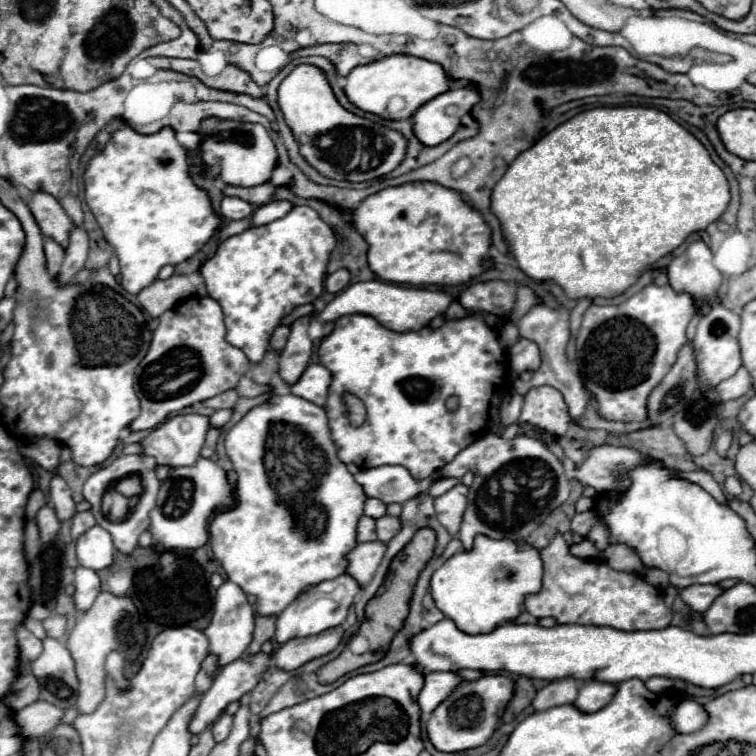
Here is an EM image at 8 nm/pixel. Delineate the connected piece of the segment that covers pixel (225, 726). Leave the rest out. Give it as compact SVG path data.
M221 714L221 716L211 724L211 732L213 732L215 742L223 742L223 740L229 736L231 724L233 724L233 716L229 716L229 714Z

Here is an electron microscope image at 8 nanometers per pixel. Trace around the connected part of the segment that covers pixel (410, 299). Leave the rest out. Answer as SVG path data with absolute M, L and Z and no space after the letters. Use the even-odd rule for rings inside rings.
M369 280L369 282L357 282L347 286L341 294L337 294L321 312L321 324L335 322L337 318L345 314L369 314L377 318L385 328L395 332L409 332L409 330L421 330L425 328L433 318L441 316L449 304L453 302L453 296L443 290L425 290L425 288L403 288L399 284Z

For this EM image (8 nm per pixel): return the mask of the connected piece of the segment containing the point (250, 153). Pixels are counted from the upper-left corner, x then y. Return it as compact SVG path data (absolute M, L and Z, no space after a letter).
M203 118L197 130L201 136L199 154L207 168L217 168L219 178L231 186L265 184L277 164L277 150L269 132L261 124L225 122L225 118Z

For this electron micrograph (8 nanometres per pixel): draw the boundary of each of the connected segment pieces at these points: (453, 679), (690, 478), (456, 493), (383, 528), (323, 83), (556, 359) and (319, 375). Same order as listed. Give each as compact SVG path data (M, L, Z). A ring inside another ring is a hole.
M429 672L425 674L425 686L417 696L421 714L431 714L461 682L457 672Z
M673 470L673 474L677 474L677 478L685 478L687 482L693 482L697 486L701 486L705 492L709 492L717 502L721 504L727 504L727 496L723 494L723 488L707 474L707 472L681 472L681 470Z
M457 484L449 492L435 498L437 518L451 536L457 536L457 532L459 532L461 518L463 518L465 506L467 506L467 492L469 492L467 486Z
M383 516L377 520L377 538L381 542L389 542L399 532L399 518Z
M297 66L281 82L277 102L299 144L299 154L325 178L369 182L395 170L405 156L407 140L387 126L343 110L335 100L325 74L315 66Z
M535 304L519 322L517 322L517 328L519 328L519 334L523 338L529 338L533 342L537 342L539 350L541 350L541 366L539 370L531 376L531 380L523 382L523 380L515 380L513 388L519 392L519 394L525 394L529 388L533 386L553 386L557 388L563 398L565 398L565 404L569 408L569 416L571 416L571 422L579 424L583 414L585 414L585 408L589 404L589 394L585 390L585 386L581 386L581 378L575 370L575 364L569 362L567 358L567 342L569 342L569 312L563 310L563 308L557 308L557 310L551 310L543 304Z
M309 364L301 374L301 378L295 384L291 384L291 392L317 406L323 406L329 382L331 382L331 372L325 366Z

